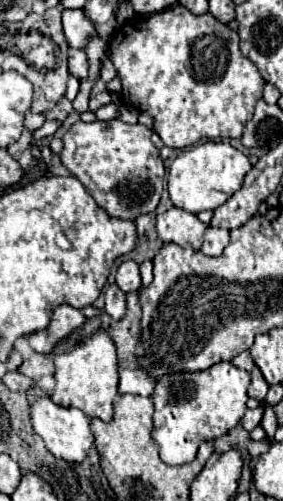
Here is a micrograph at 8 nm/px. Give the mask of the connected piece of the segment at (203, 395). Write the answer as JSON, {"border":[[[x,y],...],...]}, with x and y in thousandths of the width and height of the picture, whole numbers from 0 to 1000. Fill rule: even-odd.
{"border":[[[777,723],[721,743],[615,743],[572,750],[537,786],[544,802],[544,862],[537,878],[558,890],[580,926],[664,926],[686,918],[707,882],[763,878],[806,866],[862,830],[883,747],[834,735],[820,723]]]}

